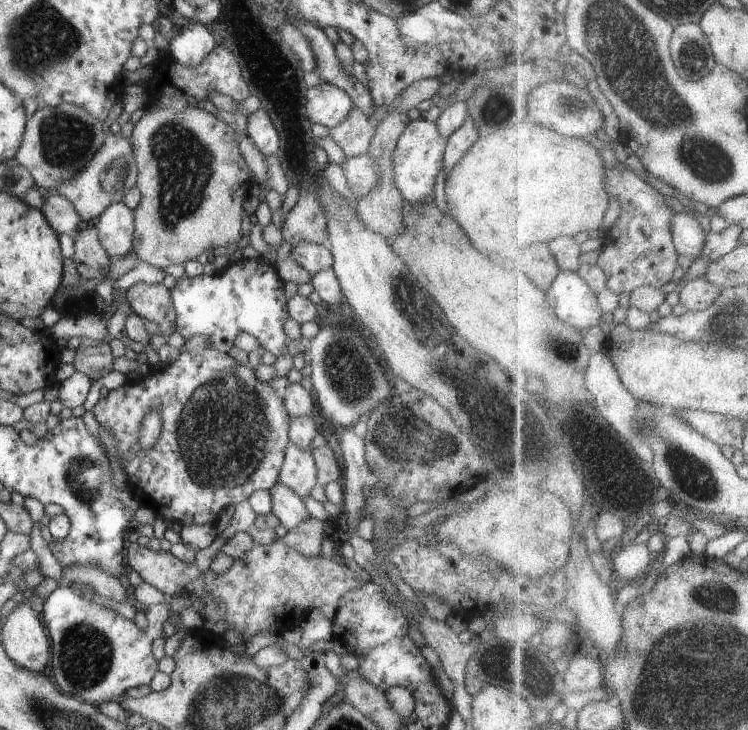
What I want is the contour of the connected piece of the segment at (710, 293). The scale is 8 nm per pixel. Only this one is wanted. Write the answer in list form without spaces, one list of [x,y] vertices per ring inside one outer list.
[[[704,276],[680,289],[680,300],[688,311],[700,312],[710,308],[720,298],[722,290],[723,287],[708,282]]]

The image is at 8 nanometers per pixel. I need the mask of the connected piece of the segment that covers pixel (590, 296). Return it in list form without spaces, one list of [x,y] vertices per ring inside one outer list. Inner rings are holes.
[[[562,270],[549,298],[562,320],[585,333],[602,323],[604,309],[599,293],[579,272]]]

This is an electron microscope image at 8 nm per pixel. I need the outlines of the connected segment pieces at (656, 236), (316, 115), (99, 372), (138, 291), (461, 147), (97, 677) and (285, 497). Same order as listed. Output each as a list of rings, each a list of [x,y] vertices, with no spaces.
[[[619,163],[606,166],[610,198],[620,200],[622,212],[611,228],[612,238],[598,260],[608,274],[609,287],[618,294],[633,293],[646,285],[662,288],[674,280],[674,274],[681,266],[681,254],[673,233],[675,212],[668,204],[668,197],[632,169],[624,167]]]
[[[319,83],[306,92],[306,112],[312,124],[334,128],[354,108],[350,96],[332,84]]]
[[[82,338],[82,343],[76,350],[76,358],[72,363],[76,372],[87,375],[94,381],[113,371],[115,358],[108,343]]]
[[[137,282],[128,286],[126,300],[134,314],[144,320],[152,320],[160,326],[161,335],[169,338],[176,331],[176,312],[171,292],[163,284]]]
[[[470,117],[466,118],[464,124],[447,138],[443,160],[446,178],[450,176],[450,170],[454,170],[454,166],[458,164],[458,160],[462,160],[462,156],[466,154],[466,150],[470,150],[470,147],[478,138],[477,124]]]
[[[71,585],[54,590],[45,600],[41,615],[51,641],[52,679],[60,693],[98,706],[120,700],[130,688],[150,685],[159,671],[159,660],[152,654],[155,639],[149,633],[108,606],[96,604],[96,600],[85,597]]]
[[[278,482],[268,491],[272,496],[272,513],[279,519],[279,522],[287,531],[296,528],[298,524],[302,524],[304,518],[308,518],[310,515],[303,498],[298,496],[294,490]]]

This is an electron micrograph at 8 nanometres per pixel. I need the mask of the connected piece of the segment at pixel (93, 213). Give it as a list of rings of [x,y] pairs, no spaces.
[[[110,133],[106,136],[102,148],[96,152],[96,156],[88,162],[84,170],[80,170],[70,182],[50,190],[49,193],[68,198],[82,222],[91,225],[110,204],[122,201],[128,190],[136,185],[136,178],[138,166],[134,162],[132,142],[128,138],[122,138],[122,135],[115,136]]]

